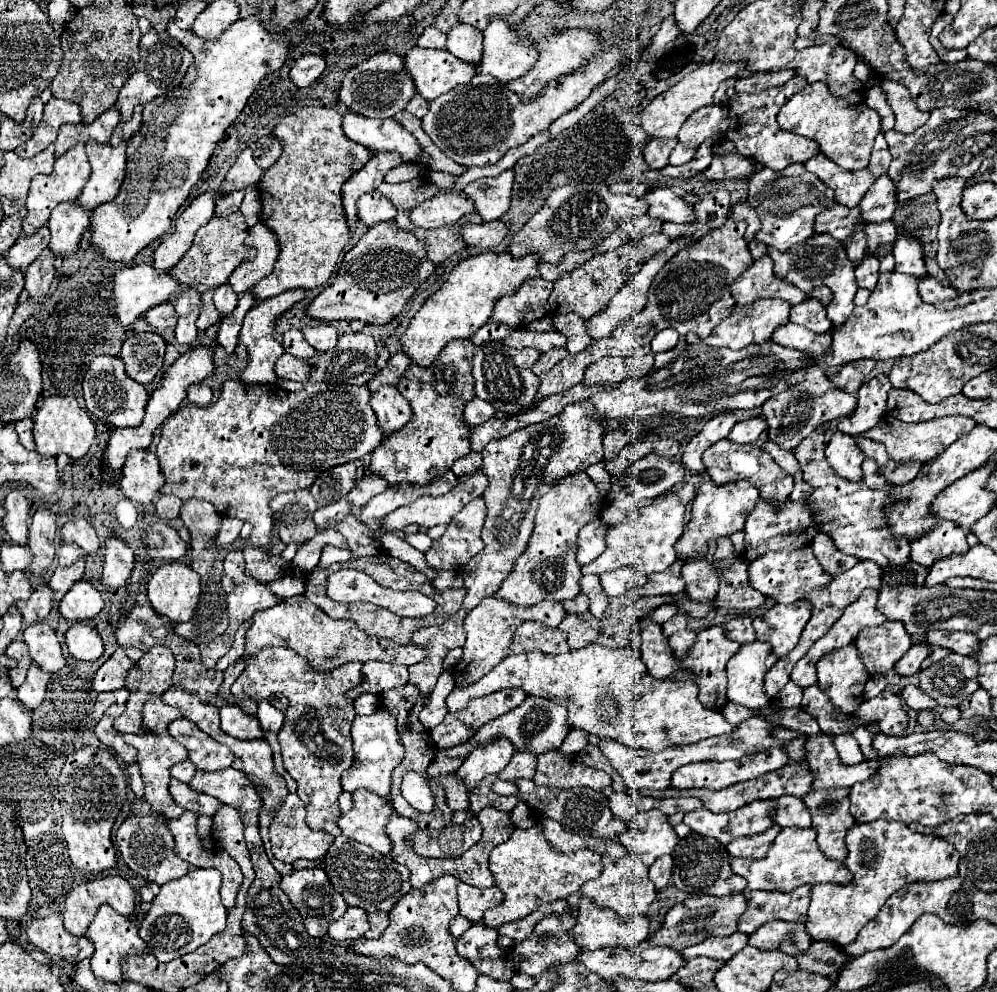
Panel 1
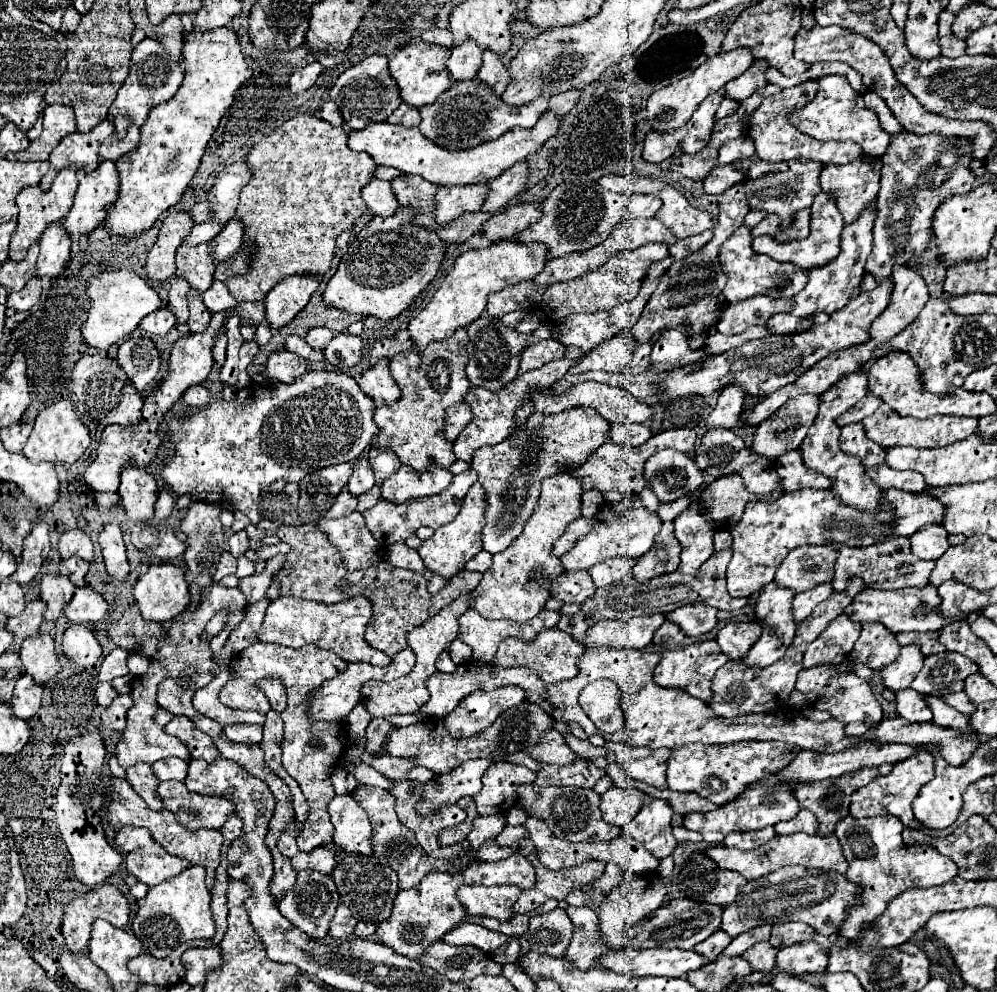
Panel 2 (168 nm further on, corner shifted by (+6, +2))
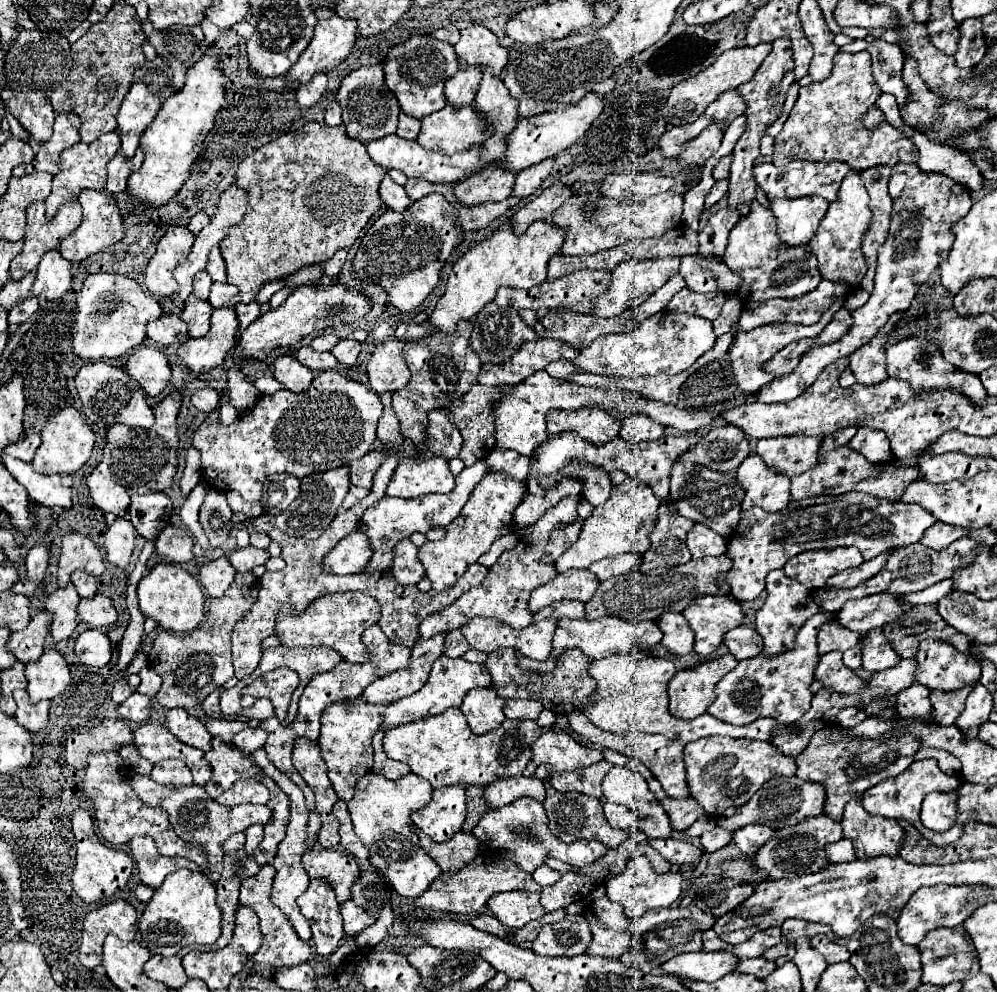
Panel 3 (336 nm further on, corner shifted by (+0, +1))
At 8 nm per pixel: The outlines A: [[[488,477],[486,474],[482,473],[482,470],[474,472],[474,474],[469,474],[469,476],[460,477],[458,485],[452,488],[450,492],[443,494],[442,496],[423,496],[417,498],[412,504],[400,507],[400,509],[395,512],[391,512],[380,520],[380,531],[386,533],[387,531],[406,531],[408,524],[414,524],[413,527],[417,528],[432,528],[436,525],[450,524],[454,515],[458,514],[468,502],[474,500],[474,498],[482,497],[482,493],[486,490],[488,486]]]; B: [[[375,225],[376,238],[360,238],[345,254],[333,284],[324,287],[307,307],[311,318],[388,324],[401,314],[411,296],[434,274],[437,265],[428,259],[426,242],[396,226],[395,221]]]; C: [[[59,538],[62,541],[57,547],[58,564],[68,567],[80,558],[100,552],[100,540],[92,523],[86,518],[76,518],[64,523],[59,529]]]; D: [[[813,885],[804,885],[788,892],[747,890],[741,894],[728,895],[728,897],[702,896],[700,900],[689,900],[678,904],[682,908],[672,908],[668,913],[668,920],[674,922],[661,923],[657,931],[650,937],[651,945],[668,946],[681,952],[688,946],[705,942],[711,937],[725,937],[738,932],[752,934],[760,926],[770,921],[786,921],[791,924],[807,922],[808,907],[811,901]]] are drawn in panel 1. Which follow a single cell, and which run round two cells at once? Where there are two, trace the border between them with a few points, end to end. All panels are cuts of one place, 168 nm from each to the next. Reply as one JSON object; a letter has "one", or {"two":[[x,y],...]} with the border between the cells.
{"A":"one","B":"one","C":{"two":[[62,542],[75,543],[87,554]]},"D":{"two":[[743,892],[746,905],[736,922],[737,929]]}}

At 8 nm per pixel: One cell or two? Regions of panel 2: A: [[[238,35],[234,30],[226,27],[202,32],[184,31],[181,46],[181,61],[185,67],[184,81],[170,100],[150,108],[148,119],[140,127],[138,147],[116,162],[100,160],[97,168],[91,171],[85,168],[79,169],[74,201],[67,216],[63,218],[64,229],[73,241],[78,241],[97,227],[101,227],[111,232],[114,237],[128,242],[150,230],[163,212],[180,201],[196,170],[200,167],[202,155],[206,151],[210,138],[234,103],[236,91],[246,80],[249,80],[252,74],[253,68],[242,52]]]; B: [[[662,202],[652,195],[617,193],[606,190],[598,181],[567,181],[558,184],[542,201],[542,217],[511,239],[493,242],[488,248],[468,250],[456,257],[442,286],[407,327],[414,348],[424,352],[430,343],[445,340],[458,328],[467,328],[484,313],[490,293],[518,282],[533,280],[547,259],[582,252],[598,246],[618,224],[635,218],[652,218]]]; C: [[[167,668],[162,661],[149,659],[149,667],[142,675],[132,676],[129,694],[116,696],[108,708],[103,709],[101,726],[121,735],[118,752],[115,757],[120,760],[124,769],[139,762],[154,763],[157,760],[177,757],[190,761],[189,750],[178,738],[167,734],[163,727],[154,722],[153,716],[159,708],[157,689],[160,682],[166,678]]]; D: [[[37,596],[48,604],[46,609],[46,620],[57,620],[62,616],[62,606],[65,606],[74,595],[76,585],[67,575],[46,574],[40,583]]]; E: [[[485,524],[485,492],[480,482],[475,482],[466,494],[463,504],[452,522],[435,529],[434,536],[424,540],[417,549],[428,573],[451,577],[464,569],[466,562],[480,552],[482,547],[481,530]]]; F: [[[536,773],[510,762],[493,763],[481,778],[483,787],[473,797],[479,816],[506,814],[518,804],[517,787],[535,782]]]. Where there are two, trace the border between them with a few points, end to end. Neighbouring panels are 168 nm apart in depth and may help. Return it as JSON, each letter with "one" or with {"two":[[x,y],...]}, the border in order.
{"A":{"two":[[115,162],[119,186],[114,201],[104,210],[105,217],[100,224],[101,226]]},"B":{"two":[[511,239],[521,243],[529,241],[542,243],[546,247],[547,258]]},"C":{"two":[[129,694],[132,704],[125,713],[126,723],[122,734]]},"D":"one","E":"one","F":"one"}

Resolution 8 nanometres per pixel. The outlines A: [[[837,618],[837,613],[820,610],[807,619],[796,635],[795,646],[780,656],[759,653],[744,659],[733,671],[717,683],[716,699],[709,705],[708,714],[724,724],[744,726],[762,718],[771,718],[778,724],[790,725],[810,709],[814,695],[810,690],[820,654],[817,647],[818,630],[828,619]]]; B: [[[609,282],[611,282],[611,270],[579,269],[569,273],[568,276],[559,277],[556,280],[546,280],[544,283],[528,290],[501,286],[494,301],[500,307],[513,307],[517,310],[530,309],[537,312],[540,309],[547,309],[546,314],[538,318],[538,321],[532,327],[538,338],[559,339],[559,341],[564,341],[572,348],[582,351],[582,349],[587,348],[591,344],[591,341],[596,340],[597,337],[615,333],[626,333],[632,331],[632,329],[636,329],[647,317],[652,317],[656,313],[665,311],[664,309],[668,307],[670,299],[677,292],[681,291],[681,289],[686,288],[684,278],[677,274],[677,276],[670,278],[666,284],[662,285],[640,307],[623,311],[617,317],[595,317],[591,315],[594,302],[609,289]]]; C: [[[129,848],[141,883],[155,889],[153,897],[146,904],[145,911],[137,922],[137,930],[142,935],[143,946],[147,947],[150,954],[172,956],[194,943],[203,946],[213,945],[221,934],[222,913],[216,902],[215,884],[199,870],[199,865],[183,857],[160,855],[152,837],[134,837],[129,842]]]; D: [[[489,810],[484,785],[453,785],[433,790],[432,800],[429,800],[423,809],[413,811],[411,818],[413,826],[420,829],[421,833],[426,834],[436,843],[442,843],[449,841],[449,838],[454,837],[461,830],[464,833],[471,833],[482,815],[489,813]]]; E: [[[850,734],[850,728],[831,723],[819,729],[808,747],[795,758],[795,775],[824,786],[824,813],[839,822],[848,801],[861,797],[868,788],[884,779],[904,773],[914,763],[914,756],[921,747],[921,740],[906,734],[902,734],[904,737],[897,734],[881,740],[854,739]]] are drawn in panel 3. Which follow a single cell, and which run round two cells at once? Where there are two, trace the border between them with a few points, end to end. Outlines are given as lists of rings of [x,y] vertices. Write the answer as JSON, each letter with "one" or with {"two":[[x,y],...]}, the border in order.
{"A":"one","B":{"two":[[547,310],[550,308],[566,307],[582,314],[590,314]]},"C":{"two":[[199,871],[192,871],[184,867],[174,870],[155,889]]},"D":{"two":[[466,786],[464,789],[465,818],[461,829]]},"E":"one"}

